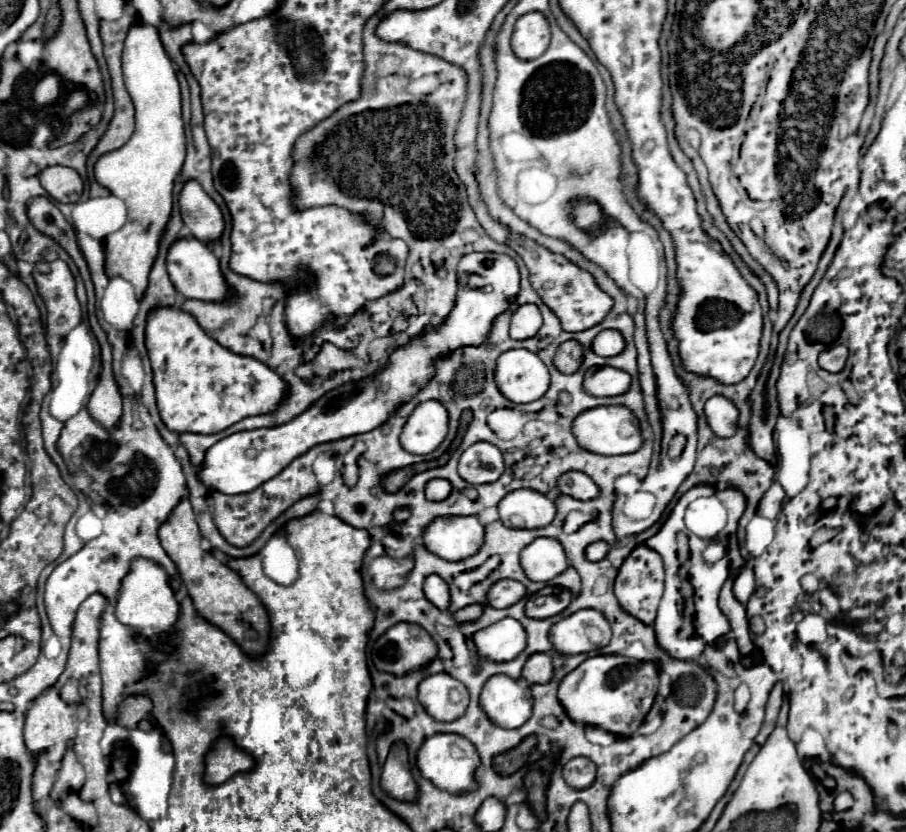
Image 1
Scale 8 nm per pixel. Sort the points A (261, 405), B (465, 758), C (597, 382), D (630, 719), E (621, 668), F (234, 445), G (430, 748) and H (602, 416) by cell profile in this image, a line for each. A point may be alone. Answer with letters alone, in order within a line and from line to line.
A
B G
C
D E
F
H

